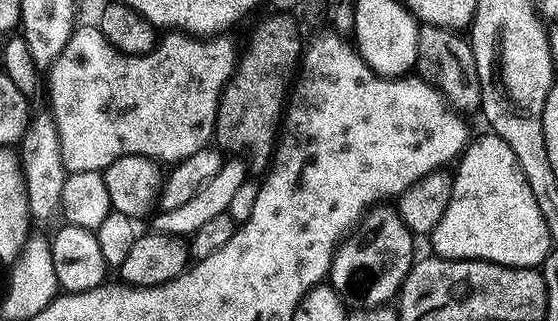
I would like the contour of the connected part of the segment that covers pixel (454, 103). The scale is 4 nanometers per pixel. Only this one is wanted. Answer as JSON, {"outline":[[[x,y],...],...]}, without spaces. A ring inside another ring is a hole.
{"outline":[[[420,23],[417,38],[417,72],[432,88],[443,96],[443,99],[454,111],[478,113],[481,108],[481,82],[477,74],[477,62],[470,43],[463,40],[458,31]]]}

